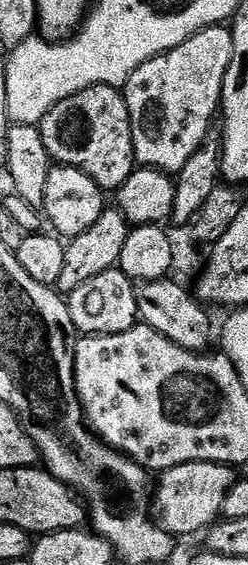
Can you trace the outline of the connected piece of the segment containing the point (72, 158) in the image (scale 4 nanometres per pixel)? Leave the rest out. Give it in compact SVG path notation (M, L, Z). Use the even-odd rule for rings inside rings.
M92 86L59 100L39 124L43 144L56 165L79 168L106 192L120 190L135 169L131 120L125 95L115 86Z

